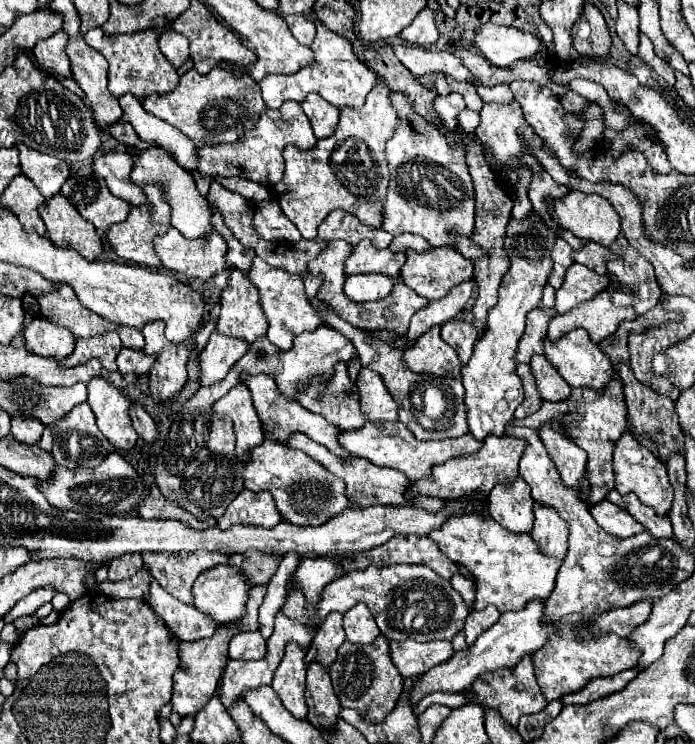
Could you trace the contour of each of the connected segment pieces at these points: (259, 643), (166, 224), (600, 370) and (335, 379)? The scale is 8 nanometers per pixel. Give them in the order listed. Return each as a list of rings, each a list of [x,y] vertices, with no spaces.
[[[259,631],[237,633],[229,643],[229,659],[261,659],[265,651],[267,645]]]
[[[145,185],[141,187],[143,193],[147,195],[147,203],[133,207],[129,217],[117,225],[113,225],[107,231],[107,241],[111,243],[111,247],[115,249],[115,253],[121,259],[127,261],[135,261],[139,265],[149,265],[149,267],[159,267],[161,261],[157,259],[157,253],[153,249],[153,237],[157,237],[159,233],[165,233],[165,229],[171,227],[171,207],[165,199],[165,189],[161,185]]]
[[[575,329],[571,333],[563,335],[563,339],[555,341],[555,343],[551,343],[549,339],[545,339],[545,357],[557,367],[557,371],[561,373],[561,377],[571,387],[589,387],[593,391],[601,391],[615,377],[615,369],[613,369],[611,361],[601,351],[601,347],[595,345],[589,339],[589,335],[587,335],[585,329]]]
[[[339,361],[335,365],[335,373],[333,373],[333,377],[329,381],[323,381],[321,377],[311,379],[305,389],[297,391],[295,399],[307,411],[317,413],[317,415],[323,415],[329,423],[333,423],[341,431],[359,429],[365,423],[365,415],[361,411],[361,401],[359,401],[359,395],[357,395],[357,387],[353,385],[353,381],[349,377],[349,371],[347,371],[347,365],[343,361]]]

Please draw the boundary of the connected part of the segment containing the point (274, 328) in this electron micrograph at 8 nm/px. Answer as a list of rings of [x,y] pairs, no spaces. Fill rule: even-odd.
[[[253,257],[253,265],[249,269],[249,279],[251,283],[259,289],[261,293],[261,307],[265,311],[265,317],[269,321],[269,329],[267,329],[267,339],[277,345],[281,351],[289,351],[289,347],[293,347],[293,339],[303,333],[303,331],[315,331],[321,323],[319,315],[311,309],[311,303],[305,295],[303,289],[303,279],[299,275],[291,275],[287,271],[275,269],[271,265],[267,265],[263,259]]]

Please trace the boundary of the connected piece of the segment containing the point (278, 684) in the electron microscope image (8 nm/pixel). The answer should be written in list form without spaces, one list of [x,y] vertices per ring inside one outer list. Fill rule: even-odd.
[[[289,643],[285,647],[285,657],[273,675],[271,687],[283,701],[285,709],[289,709],[297,719],[307,719],[305,673],[305,649],[301,649],[297,643]]]

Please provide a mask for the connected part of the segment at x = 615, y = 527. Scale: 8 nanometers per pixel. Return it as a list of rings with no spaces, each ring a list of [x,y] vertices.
[[[601,501],[591,507],[593,519],[609,533],[615,537],[633,537],[643,531],[641,523],[637,523],[623,507],[611,503],[611,501]]]

